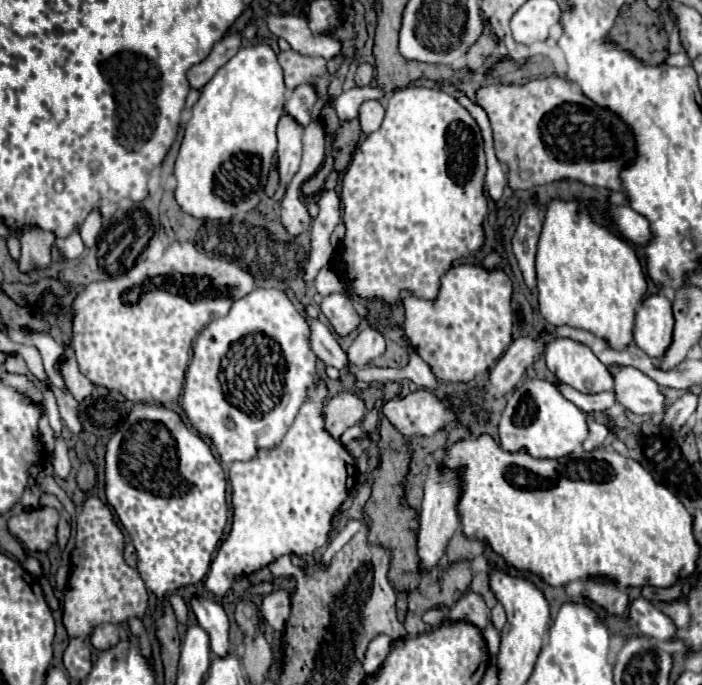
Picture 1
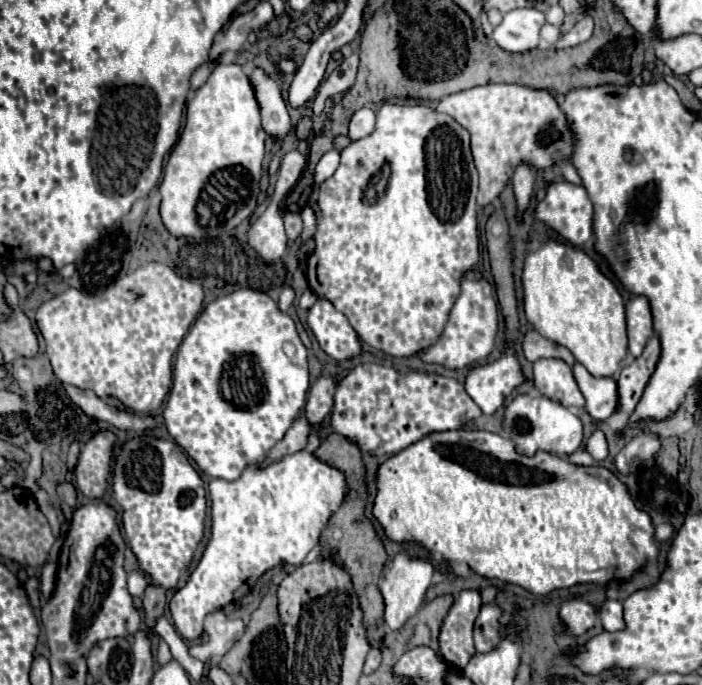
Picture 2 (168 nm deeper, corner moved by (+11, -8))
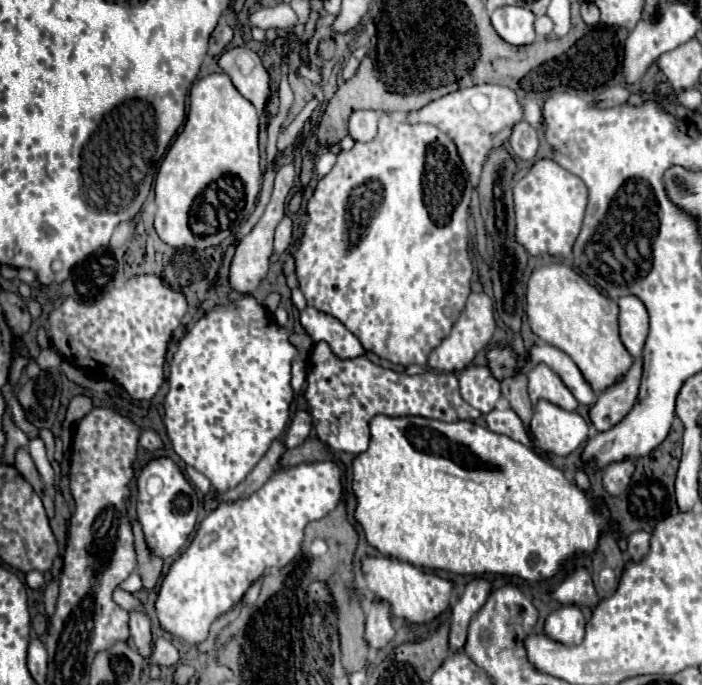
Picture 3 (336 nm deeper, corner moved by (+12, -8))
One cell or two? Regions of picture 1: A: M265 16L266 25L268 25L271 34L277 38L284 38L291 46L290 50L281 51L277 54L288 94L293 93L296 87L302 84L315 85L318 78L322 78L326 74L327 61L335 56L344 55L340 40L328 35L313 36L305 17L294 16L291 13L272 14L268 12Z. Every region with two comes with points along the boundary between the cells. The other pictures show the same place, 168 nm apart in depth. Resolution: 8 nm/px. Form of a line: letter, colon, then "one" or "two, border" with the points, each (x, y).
A: two, border (291, 48), (305, 55), (319, 55), (327, 60)

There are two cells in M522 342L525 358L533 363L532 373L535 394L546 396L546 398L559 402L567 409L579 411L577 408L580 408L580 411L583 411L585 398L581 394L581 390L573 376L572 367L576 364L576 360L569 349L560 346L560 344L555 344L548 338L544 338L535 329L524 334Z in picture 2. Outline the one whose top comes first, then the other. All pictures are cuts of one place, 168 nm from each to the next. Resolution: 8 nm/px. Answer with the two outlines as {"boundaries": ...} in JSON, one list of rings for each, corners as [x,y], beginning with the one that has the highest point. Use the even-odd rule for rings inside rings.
{"boundaries":[[[[535,329],[524,334],[522,342],[523,354],[527,361],[531,363],[541,358],[558,358],[571,367],[576,364],[576,360],[569,349],[560,346],[560,344],[555,344],[555,342],[548,338],[544,338]]],[[[541,358],[533,363],[535,394],[559,402],[567,409],[584,410],[585,398],[581,394],[572,367],[558,358]]]]}

